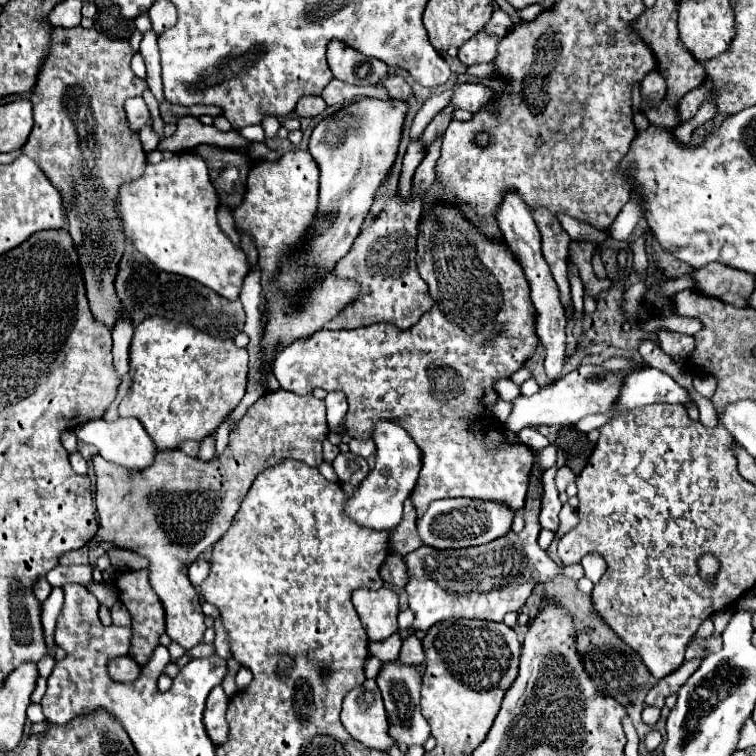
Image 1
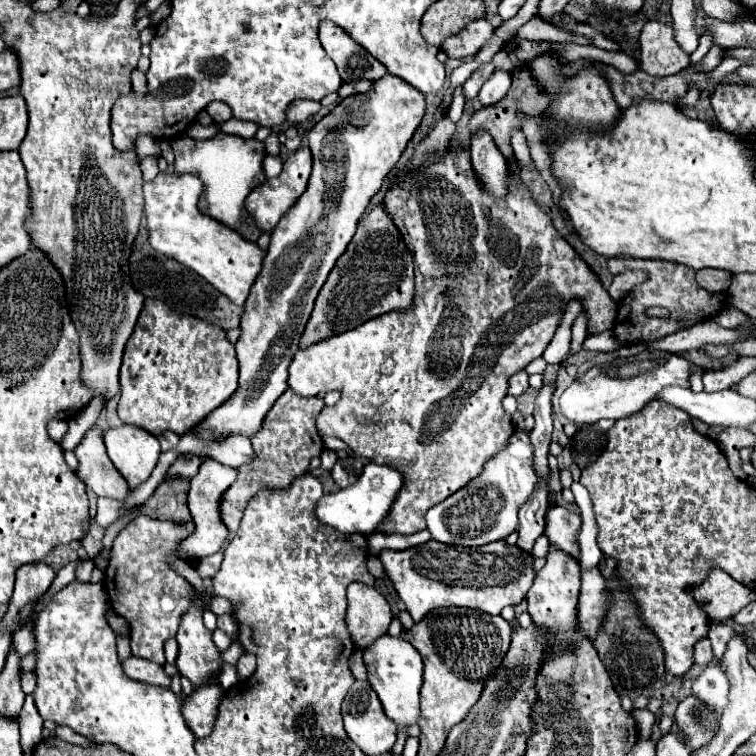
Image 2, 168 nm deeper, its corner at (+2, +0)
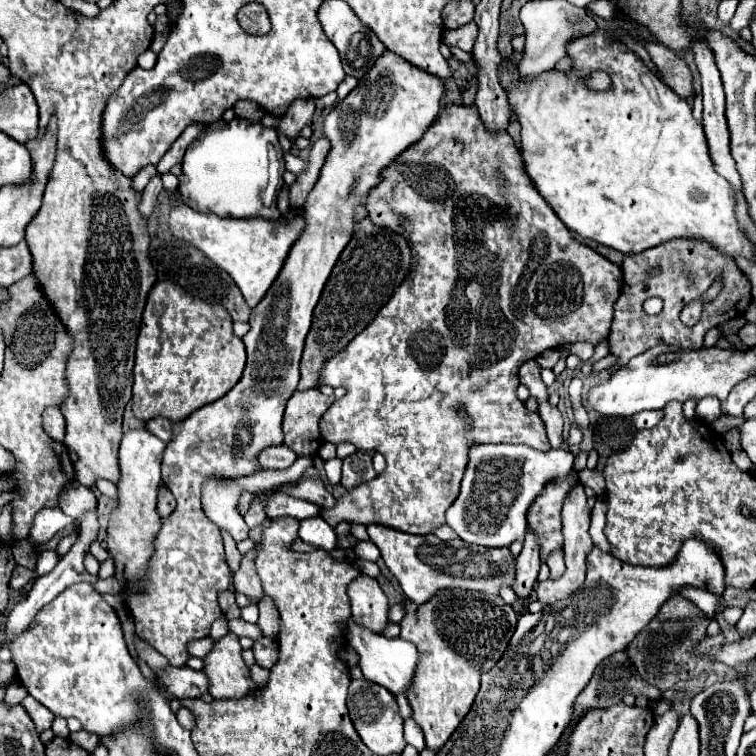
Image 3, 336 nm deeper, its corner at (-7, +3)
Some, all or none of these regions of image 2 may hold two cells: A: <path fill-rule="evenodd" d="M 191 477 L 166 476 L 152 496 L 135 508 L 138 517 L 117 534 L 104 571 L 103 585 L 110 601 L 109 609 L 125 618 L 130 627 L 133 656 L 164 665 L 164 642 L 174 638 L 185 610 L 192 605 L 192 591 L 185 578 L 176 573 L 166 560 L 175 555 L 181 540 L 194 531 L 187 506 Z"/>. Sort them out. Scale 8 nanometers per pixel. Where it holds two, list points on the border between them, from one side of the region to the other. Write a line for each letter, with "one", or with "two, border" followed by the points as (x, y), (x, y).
A: two, border (138, 515), (143, 514), (158, 520), (167, 520), (178, 524), (191, 522)

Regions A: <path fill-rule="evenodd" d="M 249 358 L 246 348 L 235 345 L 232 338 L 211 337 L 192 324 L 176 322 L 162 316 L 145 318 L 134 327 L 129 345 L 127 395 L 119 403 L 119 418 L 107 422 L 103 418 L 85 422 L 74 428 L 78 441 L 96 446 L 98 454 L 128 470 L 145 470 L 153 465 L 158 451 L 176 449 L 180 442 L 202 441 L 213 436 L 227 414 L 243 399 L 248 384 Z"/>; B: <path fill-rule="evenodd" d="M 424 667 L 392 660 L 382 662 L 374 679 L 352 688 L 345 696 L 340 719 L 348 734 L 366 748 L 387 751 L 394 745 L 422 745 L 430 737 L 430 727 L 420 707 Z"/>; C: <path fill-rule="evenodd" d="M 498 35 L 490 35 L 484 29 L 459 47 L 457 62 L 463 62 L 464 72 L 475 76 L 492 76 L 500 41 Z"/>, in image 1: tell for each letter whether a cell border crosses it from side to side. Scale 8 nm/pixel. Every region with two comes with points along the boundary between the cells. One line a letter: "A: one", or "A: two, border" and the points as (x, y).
A: two, border (122, 417), (133, 416), (143, 426), (158, 450)
B: two, border (374, 679), (381, 694), (389, 724), (387, 732), (399, 744)
C: two, border (493, 62), (481, 62), (465, 67)

